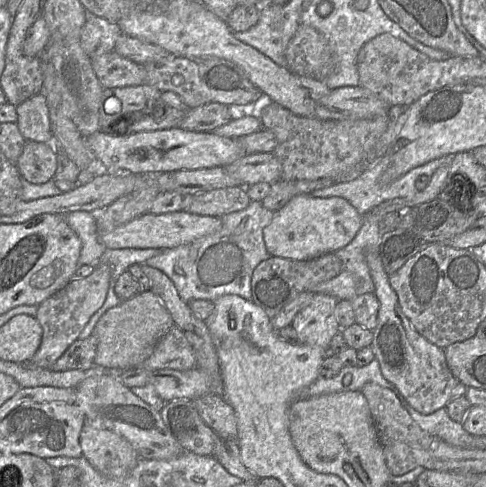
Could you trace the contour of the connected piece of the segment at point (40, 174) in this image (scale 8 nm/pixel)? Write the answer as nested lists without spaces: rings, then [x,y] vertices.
[[[26,141],[15,166],[21,178],[32,184],[55,179],[57,146],[52,143]]]

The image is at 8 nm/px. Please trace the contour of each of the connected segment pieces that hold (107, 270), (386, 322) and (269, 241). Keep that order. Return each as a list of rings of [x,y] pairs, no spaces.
[[[100,263],[85,278],[72,278],[62,289],[37,306],[35,318],[40,323],[43,334],[41,344],[27,363],[32,366],[49,368],[75,342],[92,315],[103,305],[111,284],[111,267]]]
[[[380,252],[366,253],[366,262],[374,283],[374,294],[380,307],[371,347],[385,379],[394,384],[408,403],[422,414],[446,407],[453,399],[466,395],[468,387],[451,372],[444,349],[422,336],[403,313],[389,275],[383,268]]]
[[[299,194],[274,214],[270,224],[263,230],[264,242],[272,256],[298,261],[312,260],[347,246],[359,232],[363,218],[364,215],[342,197],[318,198],[309,194]]]

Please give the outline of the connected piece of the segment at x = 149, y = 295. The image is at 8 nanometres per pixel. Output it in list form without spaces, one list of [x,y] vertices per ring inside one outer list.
[[[150,290],[138,292],[107,310],[99,319],[91,334],[97,340],[93,363],[110,371],[140,366],[173,325],[170,313],[155,293]]]

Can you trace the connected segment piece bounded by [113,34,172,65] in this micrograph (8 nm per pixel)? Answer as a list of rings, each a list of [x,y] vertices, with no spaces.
[[[122,34],[117,39],[113,51],[122,57],[143,65],[148,62],[163,59],[168,55],[172,55],[158,45],[125,34]]]

